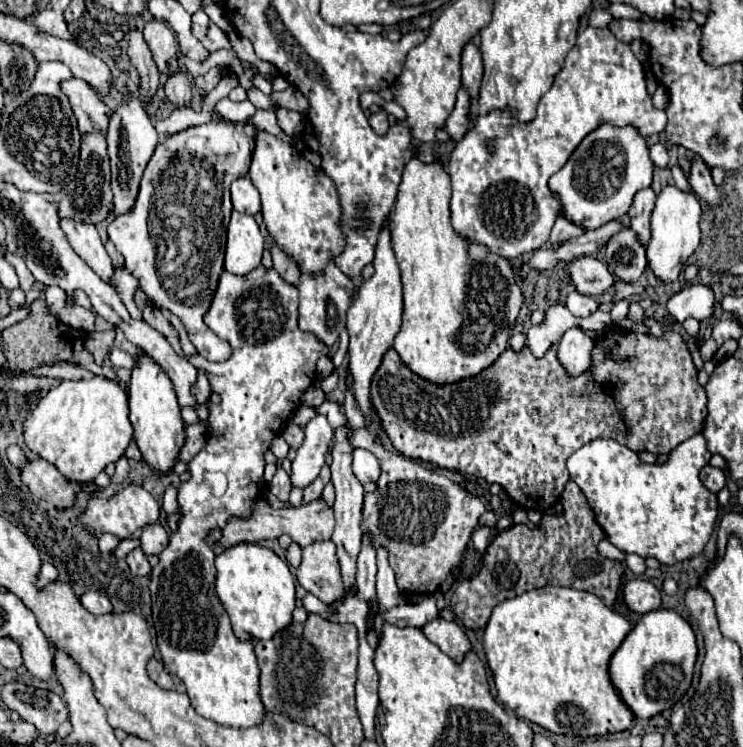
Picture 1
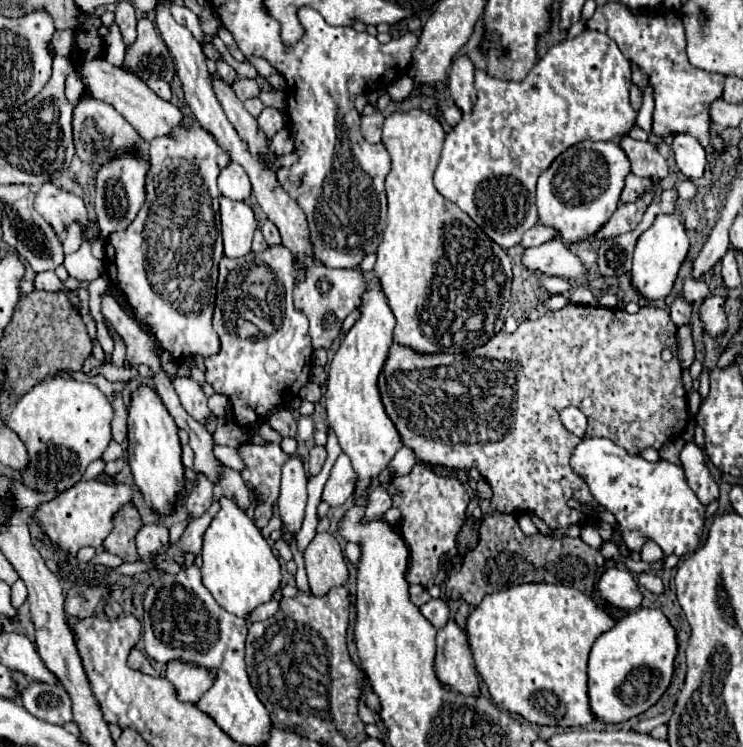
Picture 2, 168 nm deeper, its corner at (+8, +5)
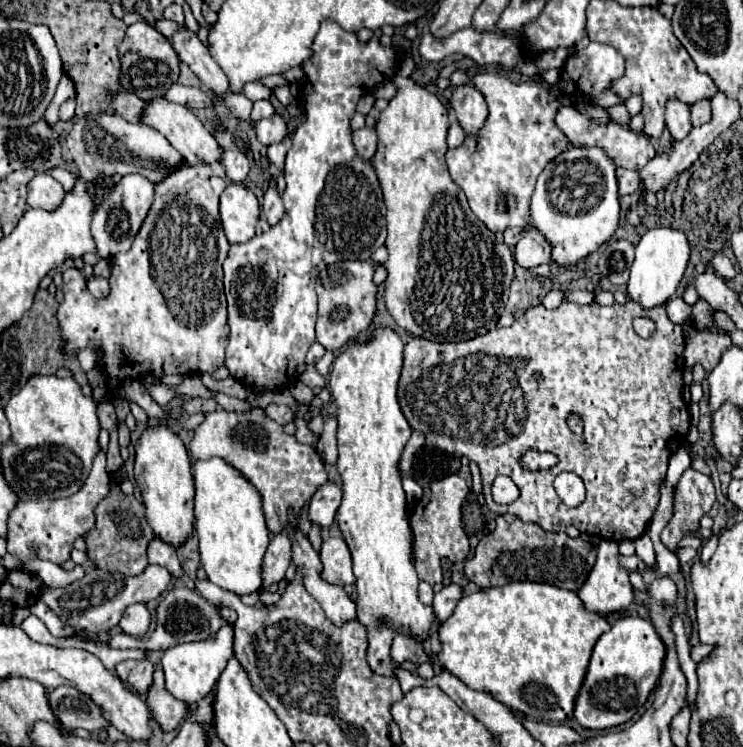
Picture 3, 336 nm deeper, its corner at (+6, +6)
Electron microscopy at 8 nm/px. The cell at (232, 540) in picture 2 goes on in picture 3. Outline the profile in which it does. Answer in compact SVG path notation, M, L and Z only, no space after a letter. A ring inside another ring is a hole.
M221 457L193 463L195 479L195 531L199 537L201 565L209 581L235 593L249 595L259 591L261 561L269 545L263 501L259 491L231 463Z

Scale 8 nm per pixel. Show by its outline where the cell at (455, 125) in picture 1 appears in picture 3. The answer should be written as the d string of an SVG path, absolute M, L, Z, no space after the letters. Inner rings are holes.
M453 123L453 125L449 127L449 135L447 135L449 149L455 149L455 147L459 147L459 145L463 143L463 139L465 139L465 133L463 133L461 125L459 125L459 123Z

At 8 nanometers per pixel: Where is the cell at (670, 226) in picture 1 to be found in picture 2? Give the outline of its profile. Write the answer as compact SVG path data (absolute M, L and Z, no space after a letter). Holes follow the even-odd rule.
M659 214L655 222L637 240L631 268L633 286L637 286L641 296L649 300L665 298L671 292L671 286L677 278L679 266L683 264L687 252L689 252L689 238L679 214Z

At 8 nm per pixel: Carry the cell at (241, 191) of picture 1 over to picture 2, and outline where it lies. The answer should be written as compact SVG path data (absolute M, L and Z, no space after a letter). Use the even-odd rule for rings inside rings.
M231 162L227 168L221 170L221 174L219 174L219 192L225 198L241 200L241 202L245 202L251 196L249 176L237 162Z

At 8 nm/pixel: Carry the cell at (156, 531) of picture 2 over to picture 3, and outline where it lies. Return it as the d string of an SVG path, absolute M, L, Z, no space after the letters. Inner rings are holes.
M153 539L153 541L149 543L147 553L149 553L149 563L151 563L151 565L161 565L161 567L165 567L173 577L183 577L181 563L179 563L177 553L175 553L175 549L173 549L171 545L167 545L167 543L159 541L159 539Z

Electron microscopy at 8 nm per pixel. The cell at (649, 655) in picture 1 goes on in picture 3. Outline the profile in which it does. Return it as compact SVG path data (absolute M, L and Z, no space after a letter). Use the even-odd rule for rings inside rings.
M639 615L617 619L593 647L583 685L575 697L575 721L585 729L609 729L627 723L655 689L663 667L663 655L663 641L649 619Z

